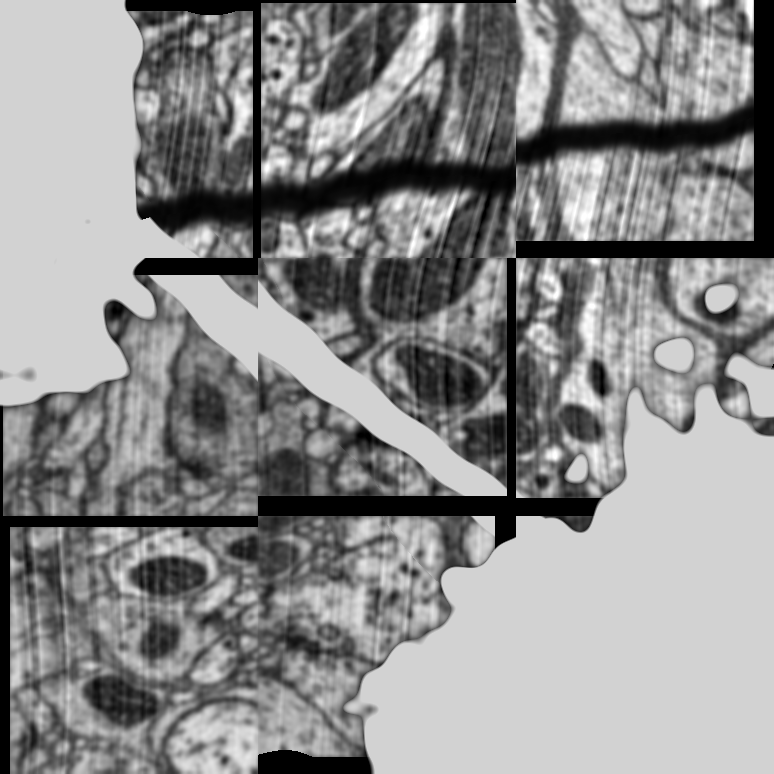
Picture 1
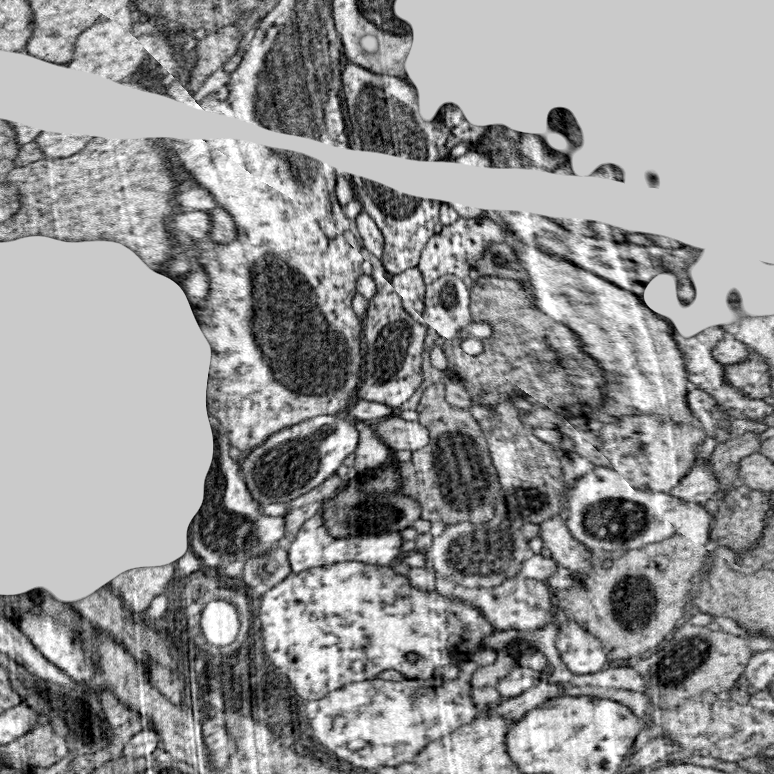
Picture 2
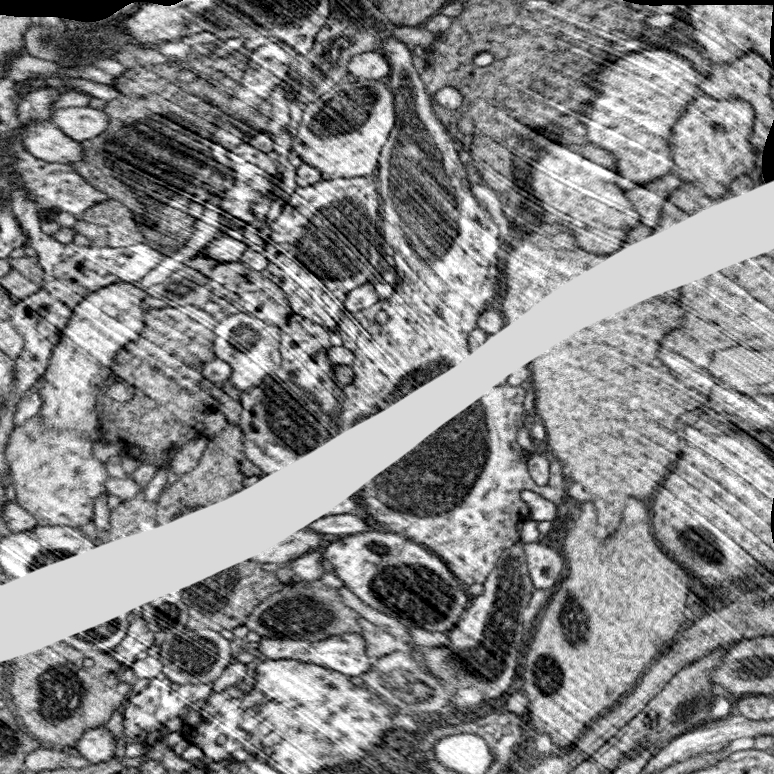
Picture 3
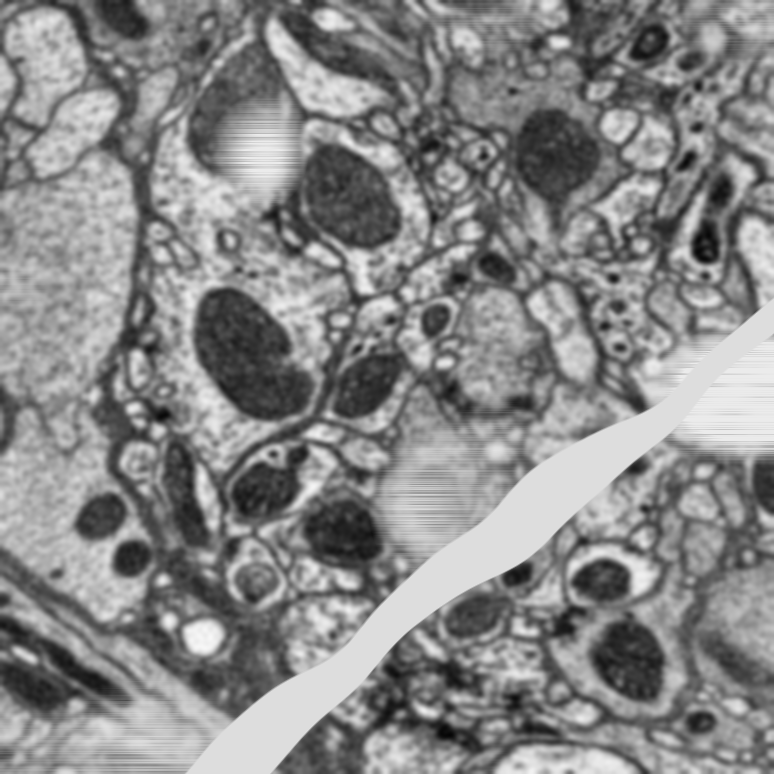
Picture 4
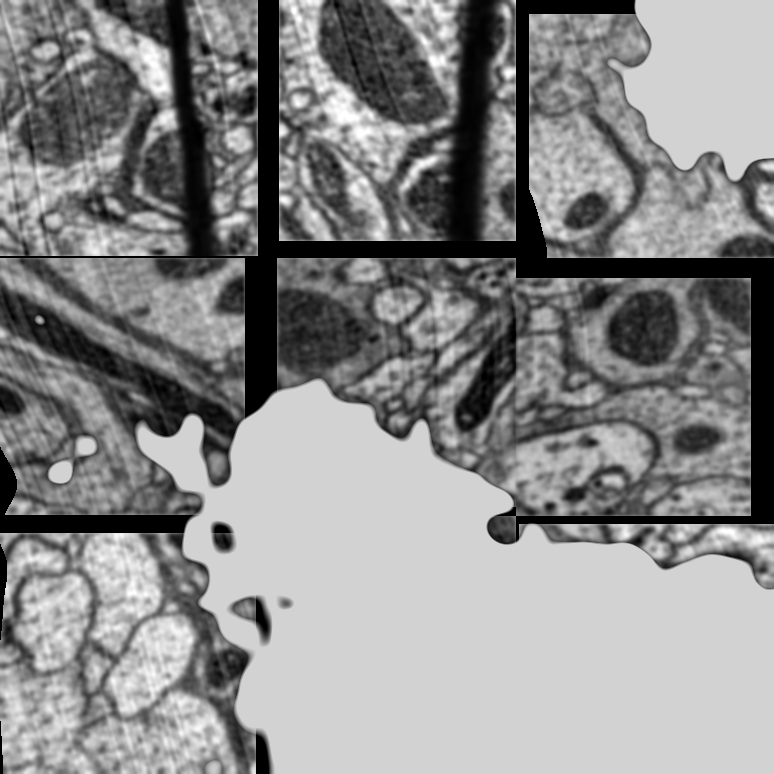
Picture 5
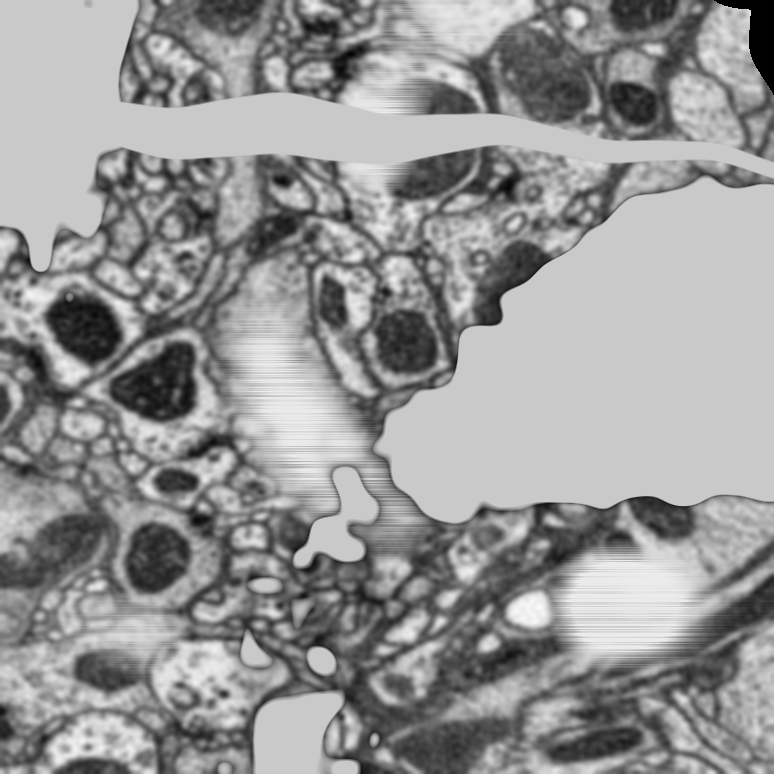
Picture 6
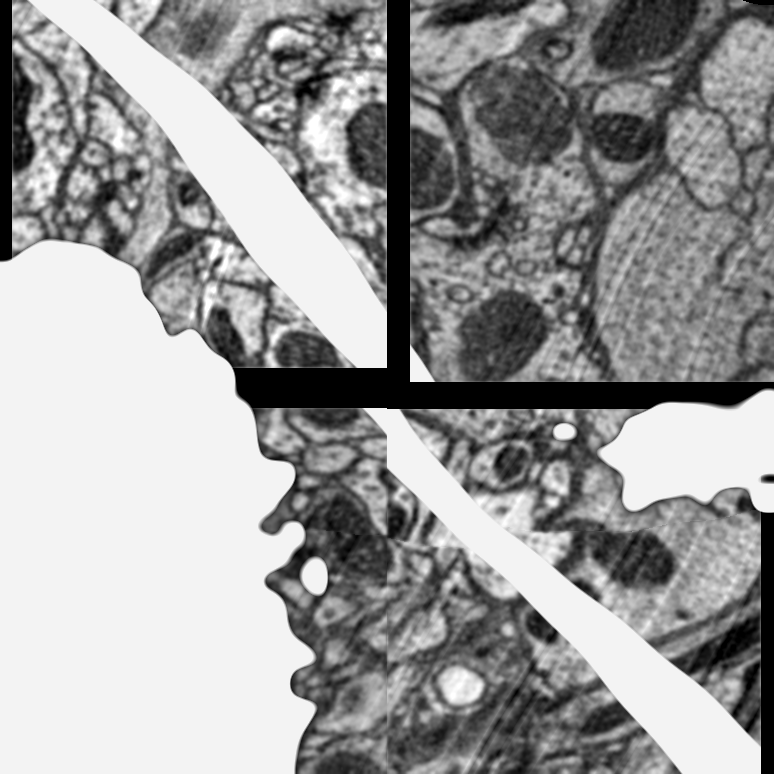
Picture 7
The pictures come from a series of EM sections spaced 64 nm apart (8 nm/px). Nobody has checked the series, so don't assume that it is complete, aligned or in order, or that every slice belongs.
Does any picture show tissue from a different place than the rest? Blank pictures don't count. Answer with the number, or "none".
none

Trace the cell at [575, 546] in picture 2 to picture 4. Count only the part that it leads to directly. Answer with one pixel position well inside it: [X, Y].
[546, 594]

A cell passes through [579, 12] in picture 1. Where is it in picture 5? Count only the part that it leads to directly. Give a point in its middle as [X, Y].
[159, 651]

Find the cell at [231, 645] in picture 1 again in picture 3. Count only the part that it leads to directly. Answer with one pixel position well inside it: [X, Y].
[98, 746]

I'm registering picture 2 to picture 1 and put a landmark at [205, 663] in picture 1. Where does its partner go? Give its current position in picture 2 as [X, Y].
[592, 646]

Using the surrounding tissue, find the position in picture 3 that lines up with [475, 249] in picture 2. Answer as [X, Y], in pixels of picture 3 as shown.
[211, 283]

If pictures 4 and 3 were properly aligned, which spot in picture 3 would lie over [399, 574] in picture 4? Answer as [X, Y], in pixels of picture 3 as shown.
[243, 644]

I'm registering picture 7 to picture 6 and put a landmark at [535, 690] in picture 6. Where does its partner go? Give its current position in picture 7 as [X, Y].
[466, 760]

